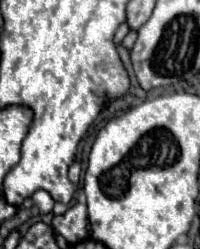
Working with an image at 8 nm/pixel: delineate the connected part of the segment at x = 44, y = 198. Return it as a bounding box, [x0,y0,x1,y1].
[32,190,55,215]

